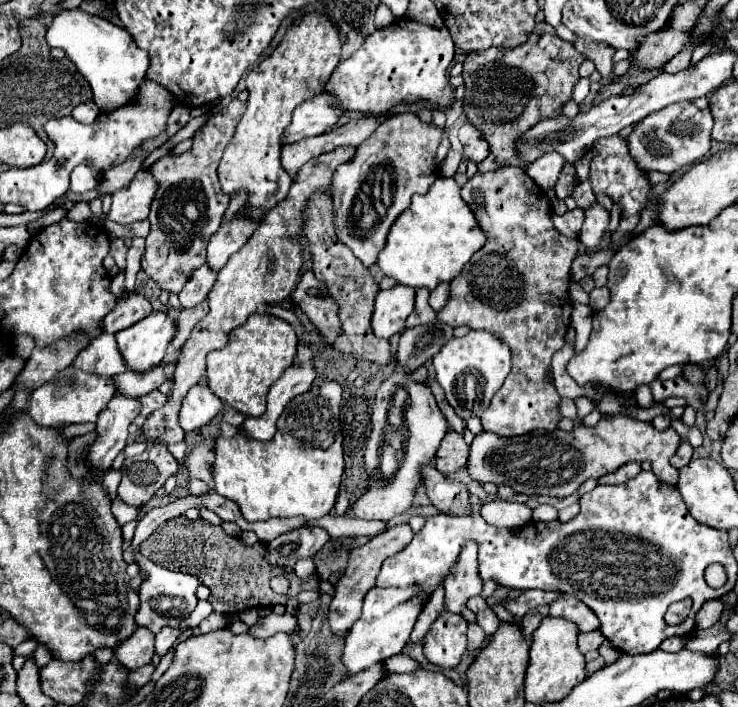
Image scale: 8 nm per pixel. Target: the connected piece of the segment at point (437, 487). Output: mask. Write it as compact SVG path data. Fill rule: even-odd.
M426 466L422 470L422 482L426 486L432 506L436 506L438 512L444 512L450 516L472 514L472 506L468 500L470 494L468 494L466 484L450 480L450 478L442 476L436 468L430 468L430 466Z

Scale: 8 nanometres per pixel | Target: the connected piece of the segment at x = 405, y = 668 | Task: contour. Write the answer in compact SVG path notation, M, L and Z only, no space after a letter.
M400 652L398 656L392 656L388 660L382 662L384 664L384 670L388 674L394 674L394 672L412 672L418 668L418 662L414 658L410 658L406 652Z

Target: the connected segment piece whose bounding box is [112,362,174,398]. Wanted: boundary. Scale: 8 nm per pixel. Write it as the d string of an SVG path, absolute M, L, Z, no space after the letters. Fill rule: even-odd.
M174 362L152 368L148 372L122 372L120 376L112 378L112 384L116 384L116 392L120 396L128 398L140 398L154 388L158 388L166 378L172 378L174 374Z

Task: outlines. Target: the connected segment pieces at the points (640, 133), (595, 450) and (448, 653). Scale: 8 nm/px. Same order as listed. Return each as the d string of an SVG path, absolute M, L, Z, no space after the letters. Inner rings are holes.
M676 102L668 108L662 108L642 122L636 124L634 132L628 136L630 154L636 158L638 166L646 172L658 170L672 174L686 166L692 166L704 158L712 144L712 116L710 110L698 110L692 102Z
M616 414L610 418L600 418L600 422L596 426L584 426L578 424L572 432L564 432L564 430L556 430L552 432L530 432L530 434L522 434L522 436L512 436L512 438L502 438L502 436L494 436L494 432L480 432L474 436L472 446L470 446L470 460L468 460L468 474L472 480L486 484L486 482L494 482L496 486L506 484L512 486L518 494L526 494L532 498L538 496L556 496L556 498L564 498L576 492L576 488L586 482L588 478L600 478L604 474L610 474L614 470L618 470L620 466L628 464L628 462L643 462L648 460L652 464L652 472L656 474L656 478L662 484L668 486L676 486L679 479L679 471L670 466L670 456L674 456L676 448L680 444L680 436L674 428L668 428L668 432L658 432L652 424L648 422L640 422L634 418L628 418L624 414Z
M442 612L424 638L424 656L440 668L456 668L466 650L468 622L460 614Z

